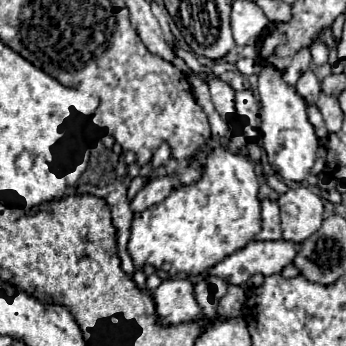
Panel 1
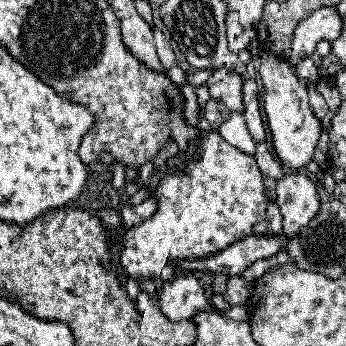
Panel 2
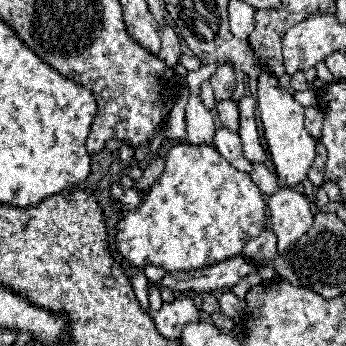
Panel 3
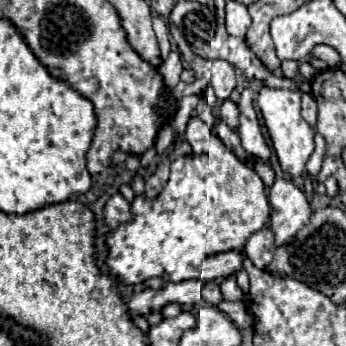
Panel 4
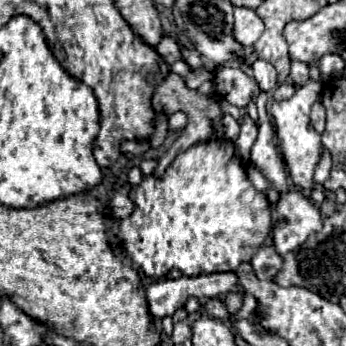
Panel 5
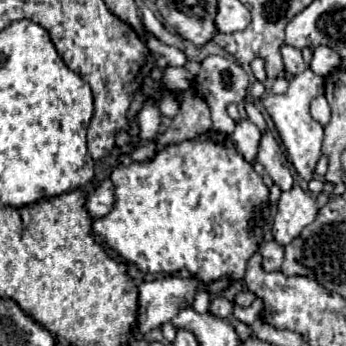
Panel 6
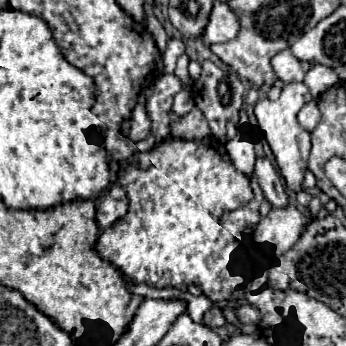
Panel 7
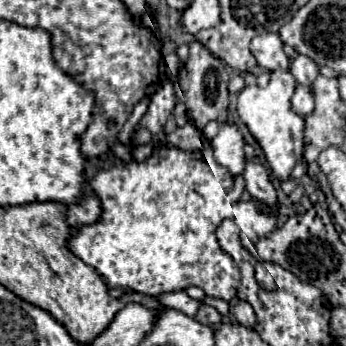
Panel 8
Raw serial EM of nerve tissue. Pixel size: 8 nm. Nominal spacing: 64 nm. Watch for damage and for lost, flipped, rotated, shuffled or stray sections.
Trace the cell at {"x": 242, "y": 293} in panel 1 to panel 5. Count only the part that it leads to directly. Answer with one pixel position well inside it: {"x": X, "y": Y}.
{"x": 235, "y": 301}

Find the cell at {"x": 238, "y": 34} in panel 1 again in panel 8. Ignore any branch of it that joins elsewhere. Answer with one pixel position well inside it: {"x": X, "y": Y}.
{"x": 204, "y": 11}

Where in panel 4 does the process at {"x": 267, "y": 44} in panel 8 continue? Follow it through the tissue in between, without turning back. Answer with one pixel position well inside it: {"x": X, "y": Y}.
{"x": 289, "y": 68}

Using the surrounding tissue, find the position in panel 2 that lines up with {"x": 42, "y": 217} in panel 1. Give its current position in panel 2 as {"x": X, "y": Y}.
{"x": 37, "y": 234}

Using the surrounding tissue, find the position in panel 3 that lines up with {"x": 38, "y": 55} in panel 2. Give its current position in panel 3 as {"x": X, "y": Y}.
{"x": 43, "y": 41}

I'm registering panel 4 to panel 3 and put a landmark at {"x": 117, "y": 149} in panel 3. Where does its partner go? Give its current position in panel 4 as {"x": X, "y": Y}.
{"x": 121, "y": 165}

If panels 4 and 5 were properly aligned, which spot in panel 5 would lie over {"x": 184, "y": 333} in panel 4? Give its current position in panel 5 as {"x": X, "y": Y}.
{"x": 198, "y": 326}

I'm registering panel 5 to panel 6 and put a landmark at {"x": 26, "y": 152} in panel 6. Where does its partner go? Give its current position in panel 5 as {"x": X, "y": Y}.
{"x": 22, "y": 158}

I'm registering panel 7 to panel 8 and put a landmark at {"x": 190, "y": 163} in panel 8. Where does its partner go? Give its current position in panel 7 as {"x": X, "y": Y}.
{"x": 196, "y": 148}

